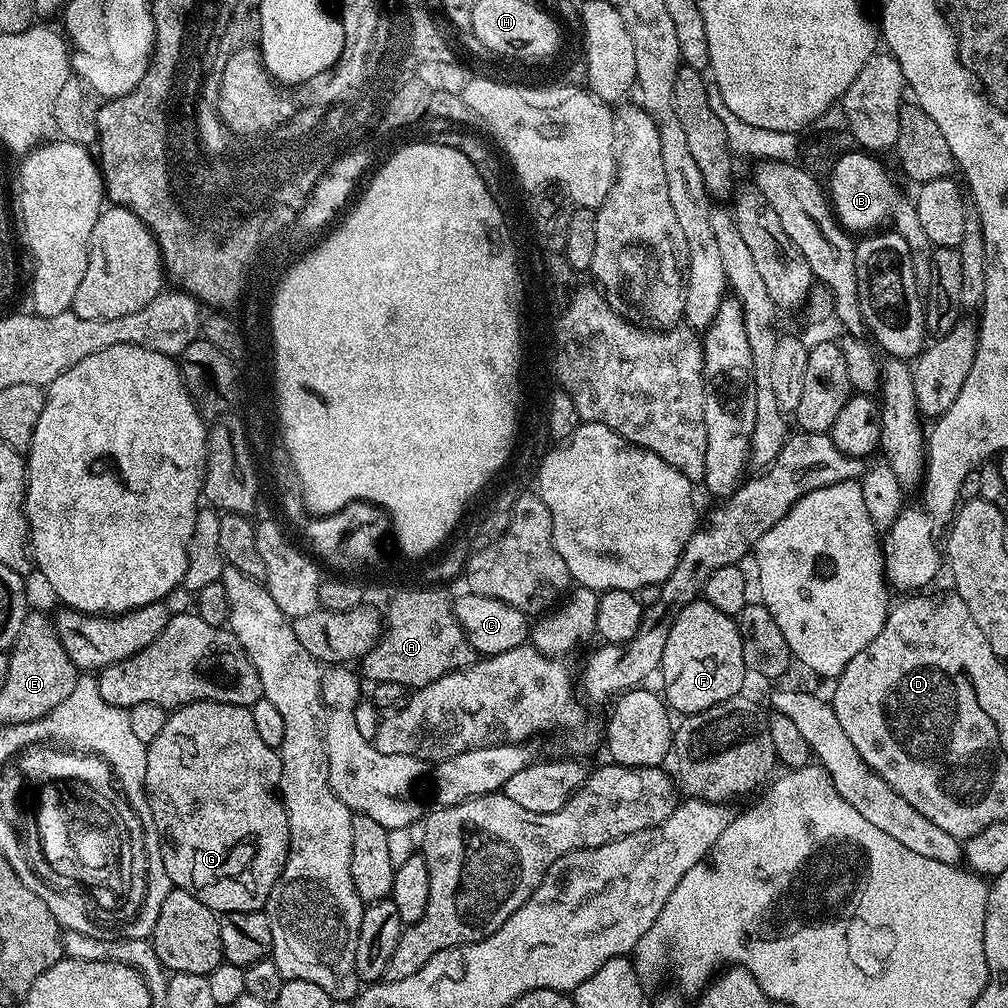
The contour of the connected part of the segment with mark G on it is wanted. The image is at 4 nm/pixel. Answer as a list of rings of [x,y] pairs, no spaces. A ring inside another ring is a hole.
[[[209,700],[184,704],[169,715],[166,726],[162,726],[158,738],[154,738],[154,742],[150,742],[147,746],[144,795],[148,797],[148,805],[152,811],[151,827],[156,828],[155,835],[160,843],[162,862],[165,863],[166,874],[169,875],[172,885],[194,894],[194,898],[198,898],[198,902],[202,902],[202,906],[206,906],[211,912],[217,914],[261,911],[268,903],[270,890],[278,882],[278,878],[286,866],[290,846],[290,826],[288,825],[288,812],[284,809],[278,795],[282,774],[280,753],[277,749],[266,746],[266,742],[262,742],[258,729],[254,727],[254,714],[251,707],[243,708]]]

